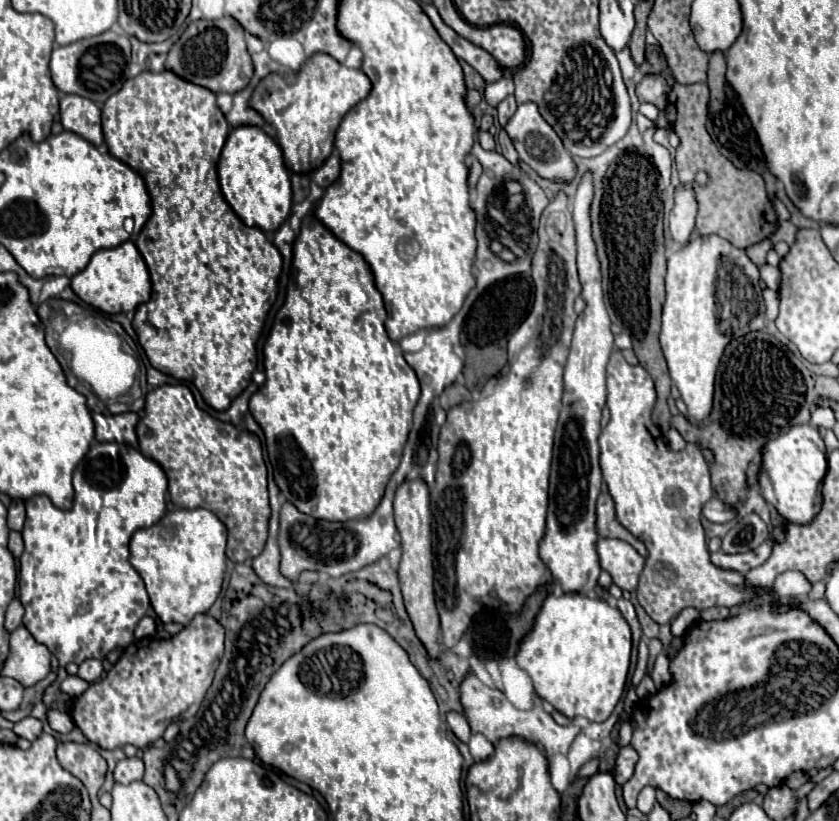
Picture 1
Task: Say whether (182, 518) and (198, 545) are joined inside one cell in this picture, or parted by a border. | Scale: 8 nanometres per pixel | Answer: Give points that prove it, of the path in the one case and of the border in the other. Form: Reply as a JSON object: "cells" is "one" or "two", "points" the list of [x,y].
{"cells":"one","points":[[189,531]]}

